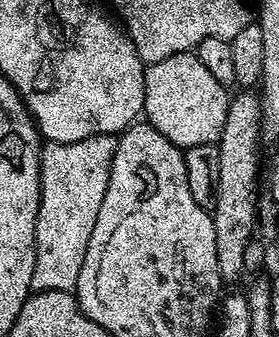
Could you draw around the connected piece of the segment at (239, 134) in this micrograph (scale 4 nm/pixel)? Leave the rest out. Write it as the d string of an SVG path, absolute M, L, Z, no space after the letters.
M238 91L242 93L234 93L230 98L230 106L228 107L228 119L224 119L224 131L218 136L217 147L220 151L220 179L216 183L216 203L212 210L212 216L214 218L214 226L216 227L216 263L218 264L218 273L222 276L223 282L230 283L234 281L238 276L243 276L244 273L244 247L248 247L248 243L255 236L254 233L254 220L258 217L258 189L260 193L260 185L258 181L258 143L260 144L260 138L262 136L261 131L261 103L259 101L259 94L254 91Z

